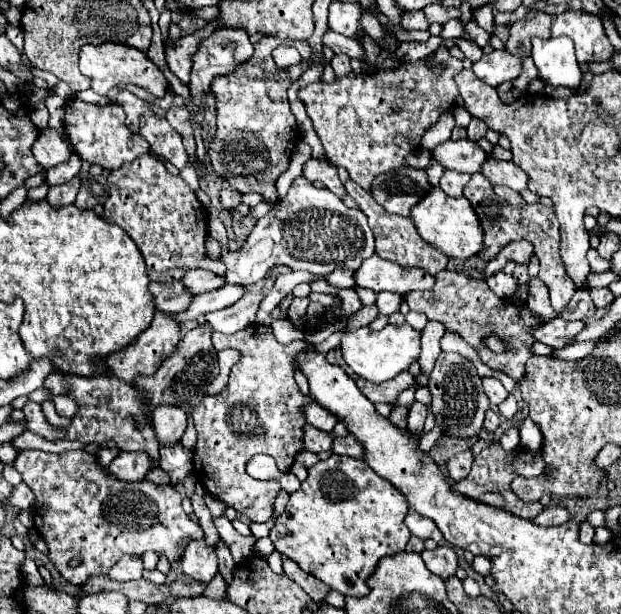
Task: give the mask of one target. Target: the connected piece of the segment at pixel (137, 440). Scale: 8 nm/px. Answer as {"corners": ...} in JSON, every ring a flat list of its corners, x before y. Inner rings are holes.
{"corners":[[50,373,44,381,44,387,50,391,52,397,64,395,76,401,78,413,70,419,68,427,54,427,44,411,42,403,32,403,28,401,24,405,24,415,28,421,28,429,46,441,80,441,80,443,98,443,104,445,108,439,112,439,120,451,144,451,148,457,154,461,154,467,160,467,160,455,158,455,158,443,154,441,154,431,152,425,146,425,142,421,142,397,138,397,138,391,116,377,74,377,68,373],[78,435,78,437,76,437]]}

